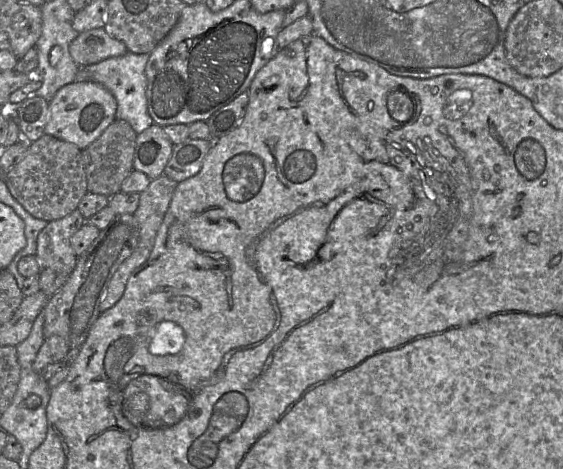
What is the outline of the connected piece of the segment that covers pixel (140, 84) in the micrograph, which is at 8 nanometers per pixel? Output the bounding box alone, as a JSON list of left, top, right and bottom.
[80,51,154,134]

